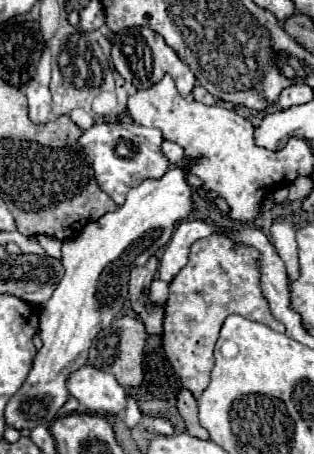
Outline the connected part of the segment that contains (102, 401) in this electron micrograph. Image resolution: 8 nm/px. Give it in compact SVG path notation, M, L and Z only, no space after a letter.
M84 365L66 379L68 393L90 411L114 415L126 409L126 391L114 375Z

